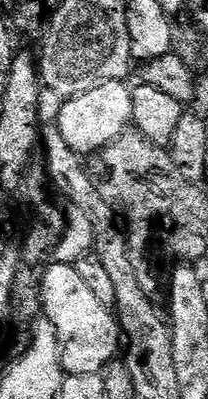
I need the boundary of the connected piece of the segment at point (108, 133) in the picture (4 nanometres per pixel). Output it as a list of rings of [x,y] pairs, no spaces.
[[[113,82],[92,88],[92,92],[81,94],[79,98],[63,101],[62,111],[58,114],[57,133],[68,140],[77,154],[89,156],[105,151],[106,147],[122,138],[134,122],[134,96],[128,87],[126,82]]]

